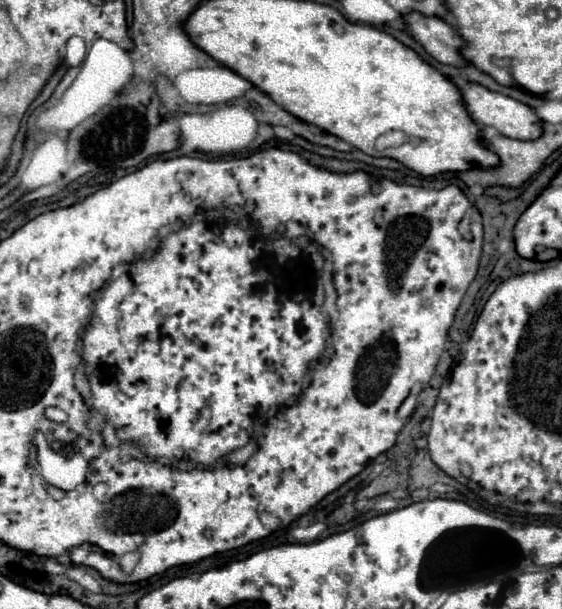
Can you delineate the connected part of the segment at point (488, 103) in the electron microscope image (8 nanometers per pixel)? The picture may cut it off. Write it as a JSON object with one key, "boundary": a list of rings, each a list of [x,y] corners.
{"boundary":[[[466,84],[464,88],[460,88],[460,94],[462,94],[462,102],[464,102],[464,108],[468,110],[470,118],[476,122],[476,124],[482,124],[482,126],[492,126],[496,128],[502,136],[508,136],[508,138],[516,138],[516,140],[534,140],[542,134],[542,122],[540,118],[534,114],[534,110],[510,96],[504,96],[500,92],[492,92],[480,84]]]}

